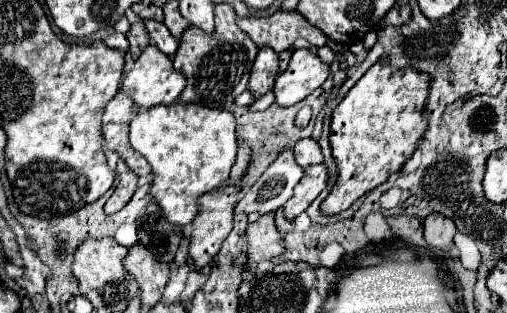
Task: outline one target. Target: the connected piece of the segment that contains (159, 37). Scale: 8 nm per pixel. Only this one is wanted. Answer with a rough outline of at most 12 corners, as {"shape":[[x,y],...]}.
{"shape":[[143,20],[151,44],[163,54],[177,52],[179,42],[165,24]]}

